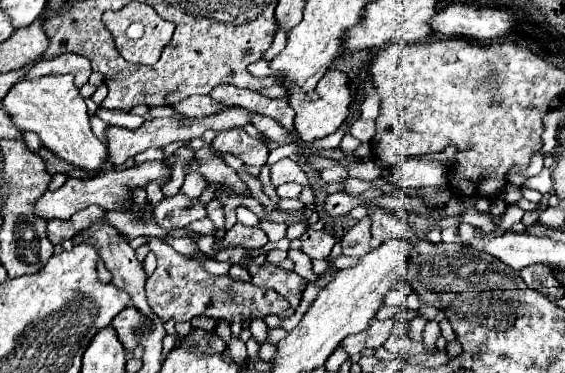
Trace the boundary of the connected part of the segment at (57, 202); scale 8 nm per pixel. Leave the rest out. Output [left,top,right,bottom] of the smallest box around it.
[34,163,166,221]

